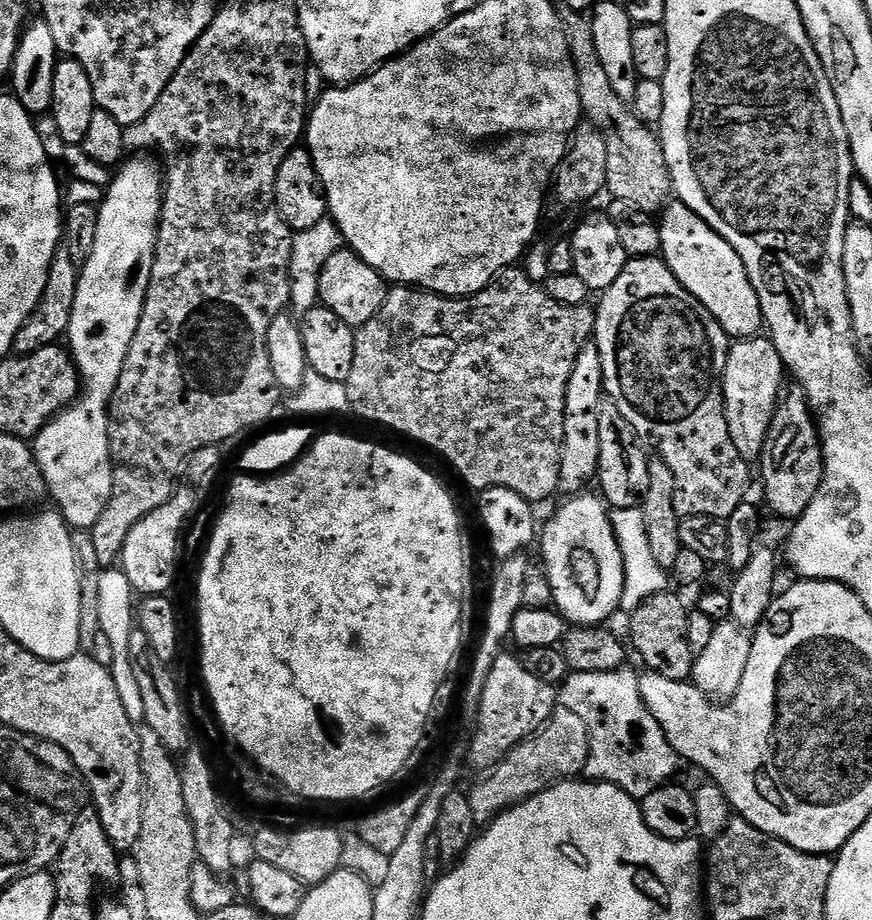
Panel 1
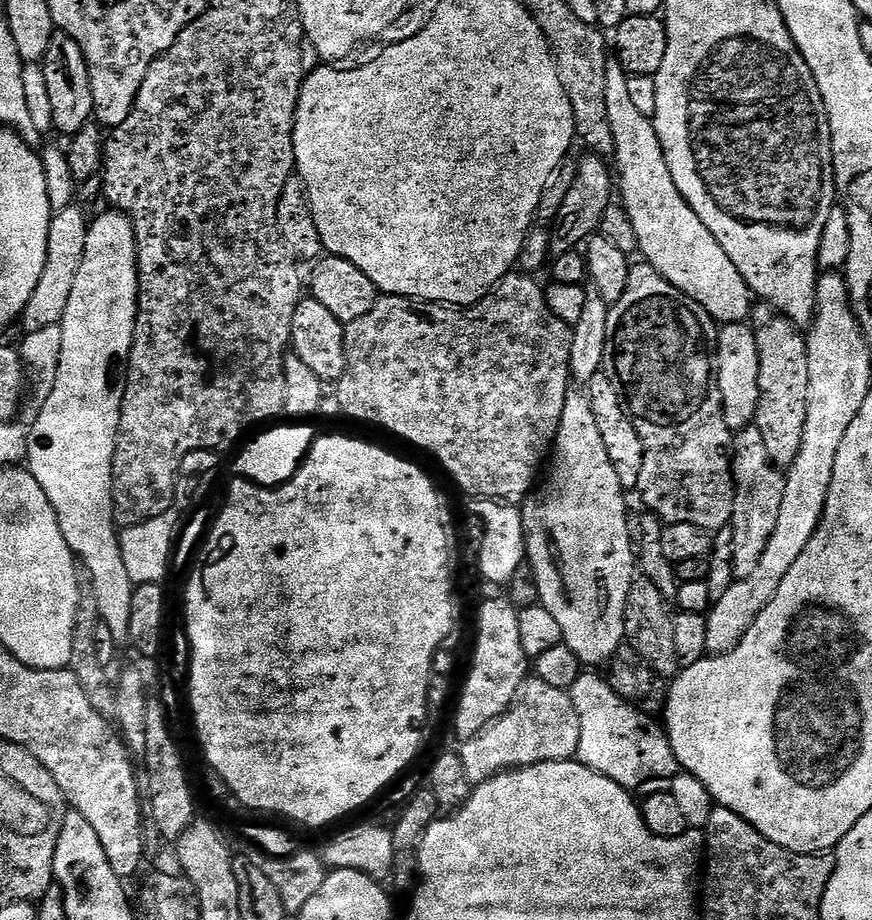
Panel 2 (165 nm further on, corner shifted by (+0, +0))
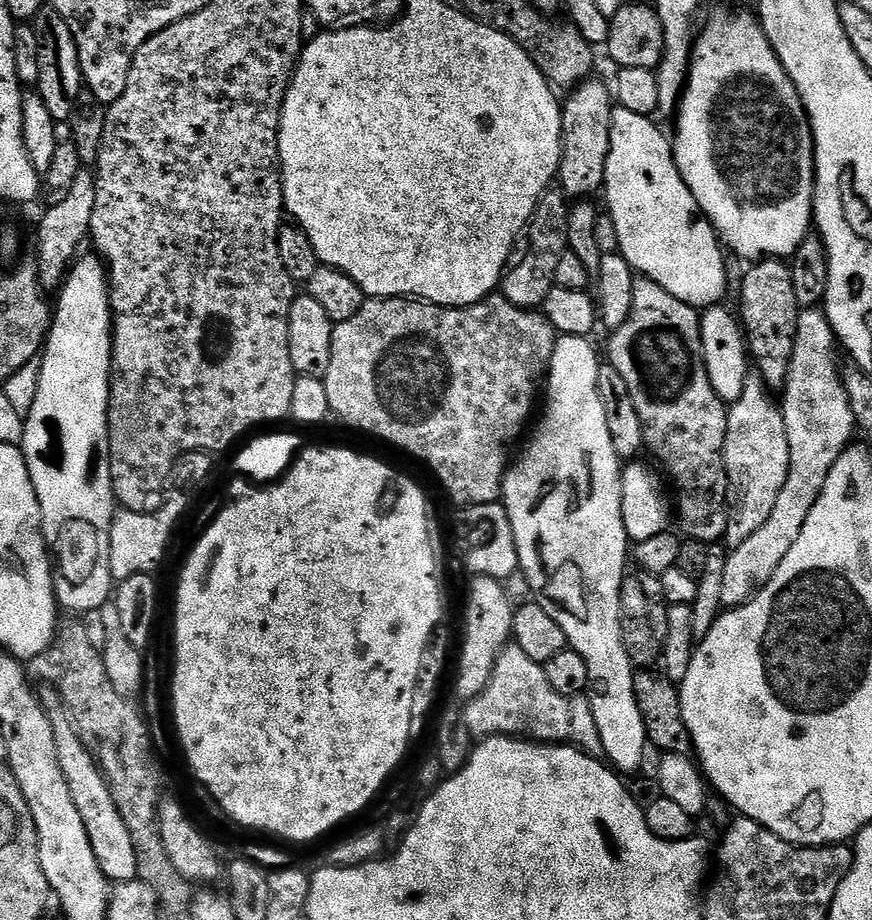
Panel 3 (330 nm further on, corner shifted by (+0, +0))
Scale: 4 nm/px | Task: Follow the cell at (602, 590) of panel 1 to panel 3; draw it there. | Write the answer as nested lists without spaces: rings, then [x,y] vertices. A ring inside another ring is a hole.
[[[560,336],[557,339],[546,377],[548,401],[545,404],[543,401],[540,425],[532,437],[527,437],[524,453],[521,456],[519,453],[504,473],[502,503],[514,530],[519,571],[526,574],[533,597],[544,607],[546,614],[562,626],[568,647],[582,654],[586,670],[590,670],[586,695],[602,738],[603,759],[617,773],[625,774],[636,772],[643,766],[644,748],[649,747],[649,742],[642,710],[638,710],[638,698],[634,694],[636,672],[626,654],[620,629],[620,591],[626,575],[624,567],[630,564],[630,541],[622,522],[622,461],[614,450],[614,442],[610,442],[610,429],[606,427],[606,410],[598,394],[602,360],[596,357],[592,342],[583,336]]]

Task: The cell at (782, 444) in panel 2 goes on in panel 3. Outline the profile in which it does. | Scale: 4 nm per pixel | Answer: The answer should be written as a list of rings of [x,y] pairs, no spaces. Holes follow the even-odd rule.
[[[783,259],[757,260],[740,284],[740,308],[744,335],[748,341],[751,363],[769,389],[783,389],[790,374],[790,358],[794,354],[794,338],[802,307],[794,292],[792,269]]]

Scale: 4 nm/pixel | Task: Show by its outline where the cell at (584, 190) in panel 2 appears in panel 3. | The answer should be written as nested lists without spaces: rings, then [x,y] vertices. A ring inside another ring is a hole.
[[[597,78],[589,79],[587,82],[581,83],[579,86],[571,89],[567,93],[568,101],[565,99],[562,104],[562,111],[564,117],[562,118],[562,150],[564,153],[560,156],[560,171],[558,173],[558,184],[559,187],[563,188],[564,193],[569,198],[592,198],[595,197],[595,192],[599,193],[604,186],[604,175],[606,174],[606,158],[610,154],[610,126],[612,125],[612,114],[614,111],[614,92],[611,87],[608,88],[603,84],[602,81],[596,80]]]

